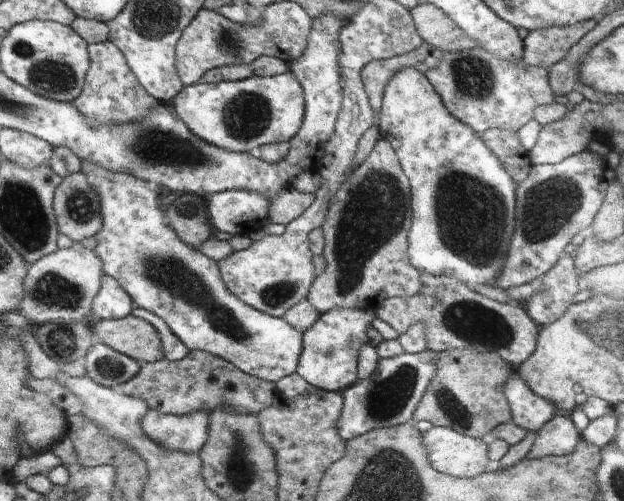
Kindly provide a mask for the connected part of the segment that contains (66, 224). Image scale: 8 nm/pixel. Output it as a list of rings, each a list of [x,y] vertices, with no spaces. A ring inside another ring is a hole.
[[[78,171],[62,178],[52,200],[58,232],[80,243],[101,230],[99,196],[87,182],[87,176]]]

